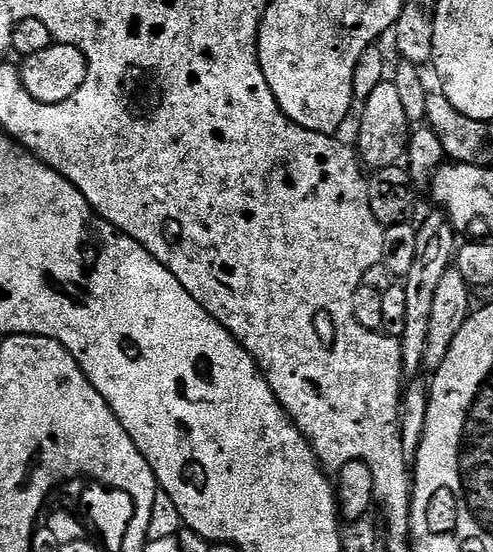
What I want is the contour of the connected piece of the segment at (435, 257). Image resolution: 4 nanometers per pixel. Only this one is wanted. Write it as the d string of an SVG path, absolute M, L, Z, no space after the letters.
M434 211L417 229L417 259L413 259L413 267L409 267L409 275L405 278L405 331L403 343L403 371L407 375L415 375L424 368L425 349L429 339L429 315L433 311L433 295L441 284L441 275L452 266L457 256L457 230L442 212Z

